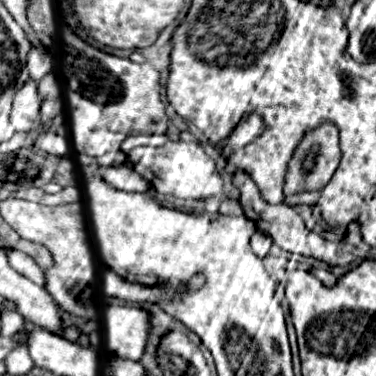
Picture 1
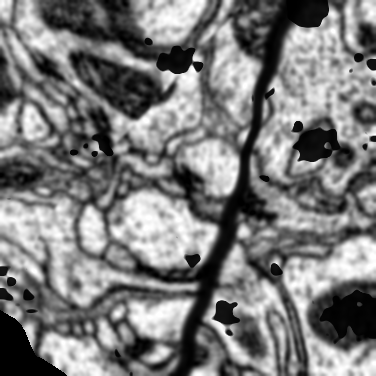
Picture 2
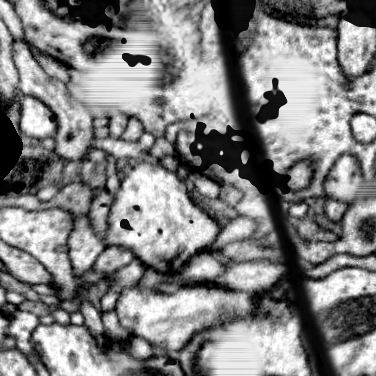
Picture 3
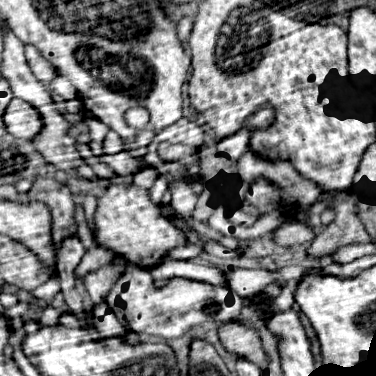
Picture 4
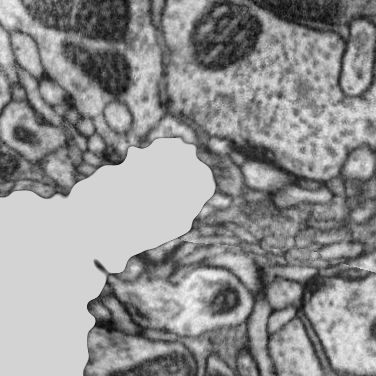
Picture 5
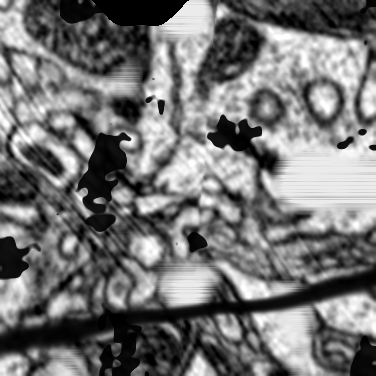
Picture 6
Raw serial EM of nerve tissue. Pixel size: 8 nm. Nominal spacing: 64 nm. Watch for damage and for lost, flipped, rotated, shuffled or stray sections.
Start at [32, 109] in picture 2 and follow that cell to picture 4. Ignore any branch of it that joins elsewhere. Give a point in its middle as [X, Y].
[21, 119]

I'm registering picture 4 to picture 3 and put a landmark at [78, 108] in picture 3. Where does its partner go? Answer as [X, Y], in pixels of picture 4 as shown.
[57, 113]

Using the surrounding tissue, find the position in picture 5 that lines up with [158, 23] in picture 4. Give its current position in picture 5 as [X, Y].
[127, 11]

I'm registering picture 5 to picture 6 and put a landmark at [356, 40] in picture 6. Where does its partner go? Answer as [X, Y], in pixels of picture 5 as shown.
[326, 39]

